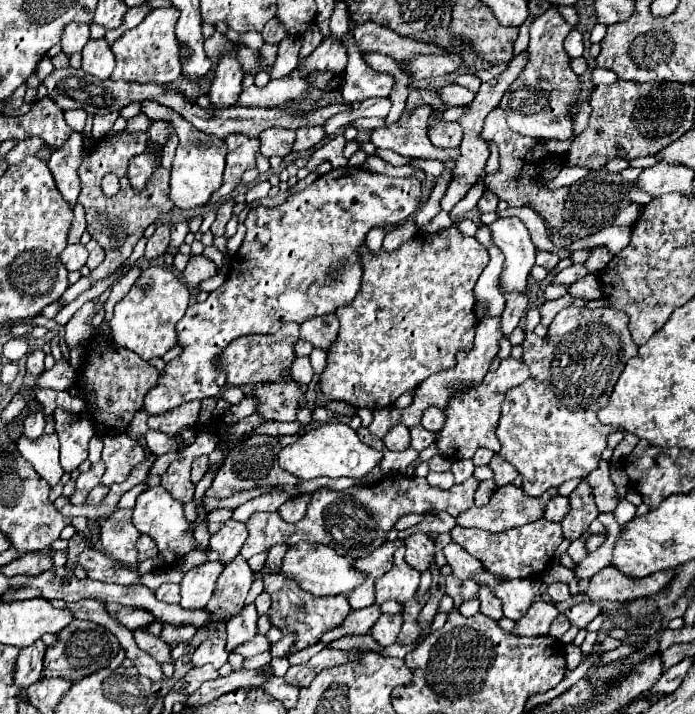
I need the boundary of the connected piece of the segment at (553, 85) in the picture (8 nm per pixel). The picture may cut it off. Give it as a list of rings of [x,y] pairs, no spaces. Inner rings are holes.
[[[550,7],[542,17],[534,19],[530,25],[530,45],[528,45],[528,67],[518,75],[518,79],[504,93],[500,107],[508,115],[508,125],[528,137],[538,139],[570,139],[572,135],[572,115],[570,105],[580,99],[578,75],[570,69],[570,57],[566,55],[562,41],[572,31],[564,17]]]

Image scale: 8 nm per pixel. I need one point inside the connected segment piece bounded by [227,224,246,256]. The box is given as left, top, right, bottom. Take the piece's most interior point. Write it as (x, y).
(233, 245)

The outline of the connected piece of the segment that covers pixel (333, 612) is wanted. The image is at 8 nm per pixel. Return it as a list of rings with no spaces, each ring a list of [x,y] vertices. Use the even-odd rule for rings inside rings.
[[[270,575],[270,577],[264,577],[264,591],[272,597],[272,607],[270,611],[266,613],[270,623],[274,627],[278,627],[282,631],[282,635],[296,635],[292,647],[288,649],[286,655],[292,655],[296,651],[302,651],[314,643],[320,641],[320,637],[338,627],[350,613],[350,605],[346,601],[344,595],[330,595],[330,597],[314,597],[312,593],[304,593],[294,581],[288,581],[286,577],[280,577],[280,575]],[[298,617],[302,617],[302,625],[296,625],[298,623]]]

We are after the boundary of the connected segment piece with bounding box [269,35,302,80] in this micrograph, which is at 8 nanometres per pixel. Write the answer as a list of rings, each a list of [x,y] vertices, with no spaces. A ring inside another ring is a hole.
[[[288,35],[282,40],[276,61],[269,73],[271,80],[280,79],[297,67],[301,46],[300,38],[294,35]]]

